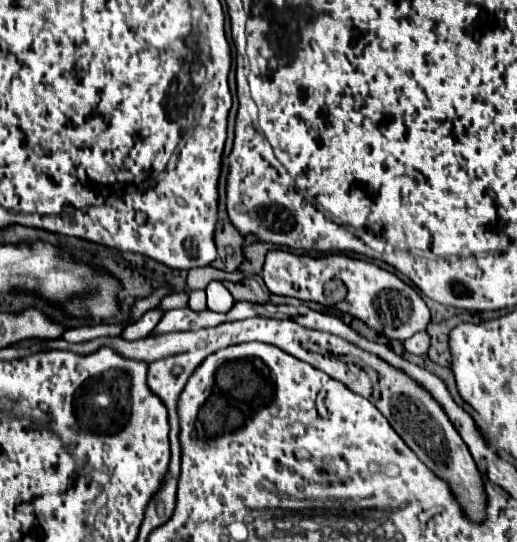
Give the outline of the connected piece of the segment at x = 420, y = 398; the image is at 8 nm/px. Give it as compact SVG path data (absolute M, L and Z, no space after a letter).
M247 318L247 320L237 320L237 322L225 322L213 328L201 328L201 330L189 330L189 332L171 332L171 334L149 334L139 340L125 340L121 336L101 336L95 340L71 344L63 338L57 340L43 340L39 344L41 350L71 350L77 354L91 354L99 346L111 346L119 354L127 358L137 358L145 360L147 364L153 362L153 358L165 358L165 354L181 354L197 348L205 348L205 352L213 354L221 348L233 346L233 344L243 344L243 342L263 342L263 344L273 344L281 348L283 352L311 364L313 368L325 372L333 380L345 384L349 390L355 394L367 398L371 404L379 408L379 412L389 420L393 430L405 440L405 444L417 454L417 458L429 466L439 478L445 478L453 486L453 494L459 498L463 510L467 512L469 518L475 522L481 522L485 518L485 492L481 486L479 472L475 468L475 462L461 440L459 432L447 418L445 410L431 398L431 394L421 388L419 382L409 378L405 372L393 368L379 356L321 330L311 330L305 326L299 326L293 320L271 320L271 318Z

